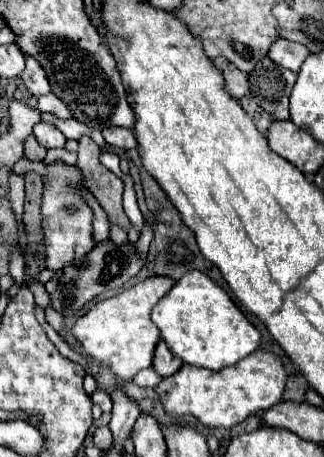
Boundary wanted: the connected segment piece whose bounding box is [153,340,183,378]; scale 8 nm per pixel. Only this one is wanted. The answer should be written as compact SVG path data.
M163 340L157 342L157 348L155 348L155 354L153 354L153 370L159 374L159 376L171 376L175 374L179 368L181 368L181 360L177 360L169 348L165 346Z

